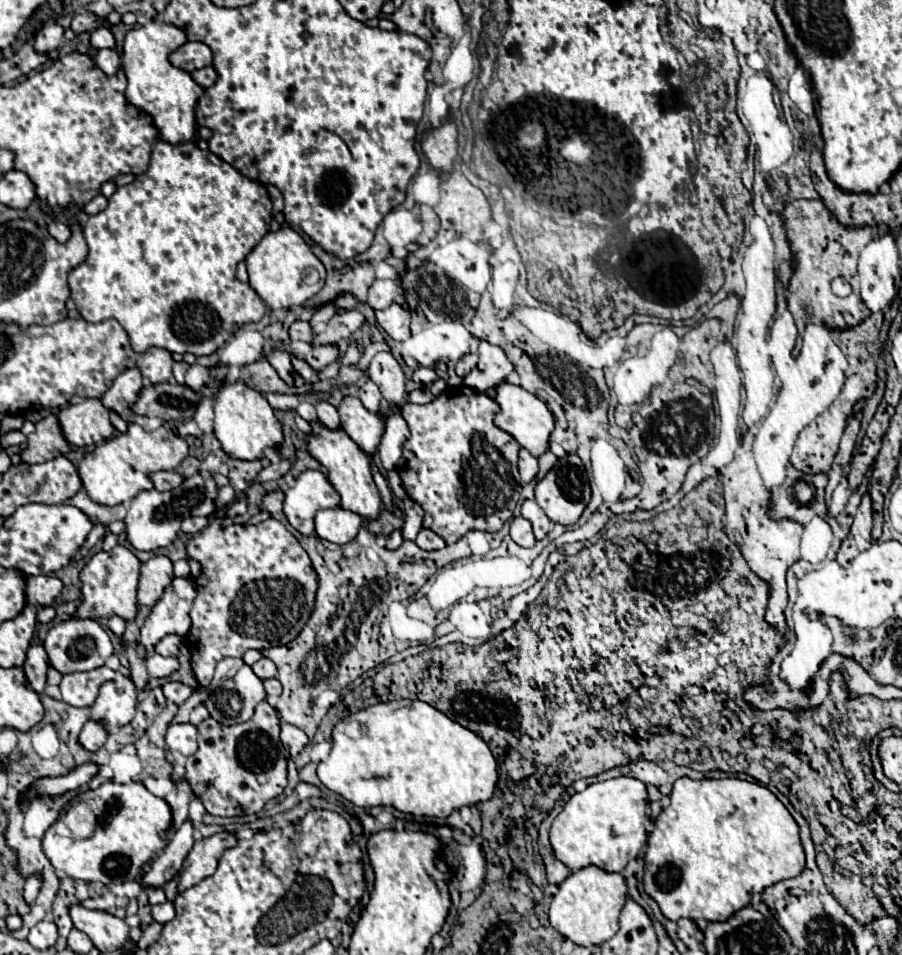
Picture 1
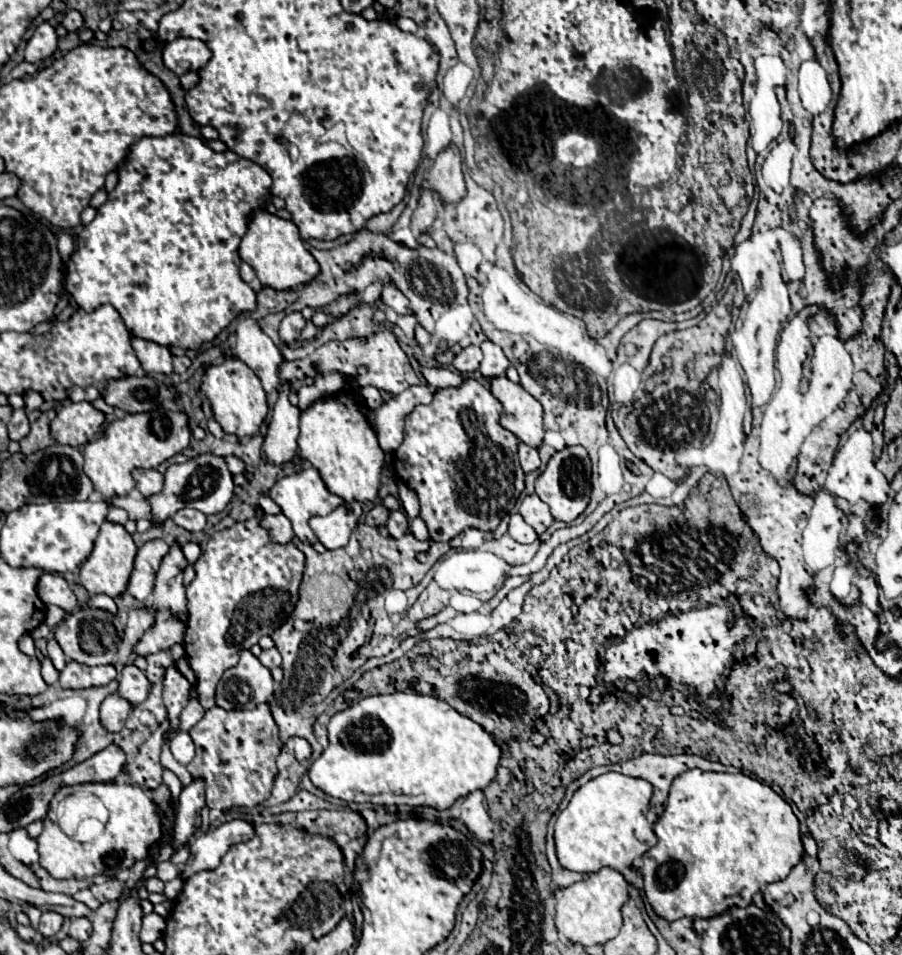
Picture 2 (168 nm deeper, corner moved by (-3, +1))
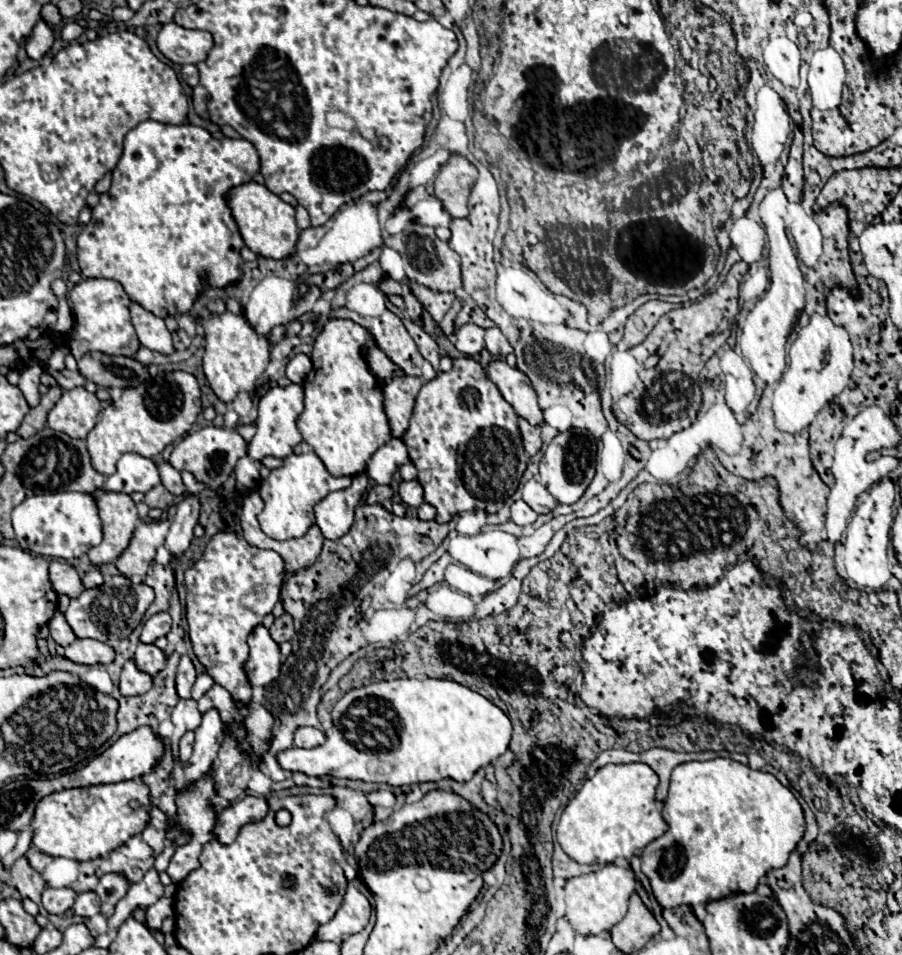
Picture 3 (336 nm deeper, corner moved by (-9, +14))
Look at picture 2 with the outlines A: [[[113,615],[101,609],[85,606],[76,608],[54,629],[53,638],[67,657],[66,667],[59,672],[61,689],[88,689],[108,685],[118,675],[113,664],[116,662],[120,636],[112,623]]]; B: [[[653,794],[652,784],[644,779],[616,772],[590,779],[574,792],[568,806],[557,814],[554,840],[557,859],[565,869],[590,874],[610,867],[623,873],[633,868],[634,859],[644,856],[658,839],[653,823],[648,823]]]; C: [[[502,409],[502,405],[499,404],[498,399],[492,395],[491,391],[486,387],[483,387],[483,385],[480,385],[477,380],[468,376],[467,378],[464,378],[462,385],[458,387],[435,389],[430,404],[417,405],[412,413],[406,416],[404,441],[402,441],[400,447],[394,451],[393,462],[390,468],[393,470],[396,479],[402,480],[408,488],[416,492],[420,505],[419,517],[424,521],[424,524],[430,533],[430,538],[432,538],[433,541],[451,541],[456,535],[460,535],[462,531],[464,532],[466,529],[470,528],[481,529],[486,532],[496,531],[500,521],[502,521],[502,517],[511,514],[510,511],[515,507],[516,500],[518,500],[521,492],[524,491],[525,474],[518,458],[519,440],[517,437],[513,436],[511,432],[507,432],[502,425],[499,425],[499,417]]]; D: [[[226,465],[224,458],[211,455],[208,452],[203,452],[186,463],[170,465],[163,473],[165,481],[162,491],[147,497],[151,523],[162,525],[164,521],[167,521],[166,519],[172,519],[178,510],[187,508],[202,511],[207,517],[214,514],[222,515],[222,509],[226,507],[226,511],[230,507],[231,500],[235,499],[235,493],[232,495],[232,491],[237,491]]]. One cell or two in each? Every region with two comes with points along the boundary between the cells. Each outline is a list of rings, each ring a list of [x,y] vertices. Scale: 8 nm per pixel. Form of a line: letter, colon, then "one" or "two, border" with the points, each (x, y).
A: two, border (67, 660), (71, 659), (89, 665), (112, 664)
B: one
C: one
D: one

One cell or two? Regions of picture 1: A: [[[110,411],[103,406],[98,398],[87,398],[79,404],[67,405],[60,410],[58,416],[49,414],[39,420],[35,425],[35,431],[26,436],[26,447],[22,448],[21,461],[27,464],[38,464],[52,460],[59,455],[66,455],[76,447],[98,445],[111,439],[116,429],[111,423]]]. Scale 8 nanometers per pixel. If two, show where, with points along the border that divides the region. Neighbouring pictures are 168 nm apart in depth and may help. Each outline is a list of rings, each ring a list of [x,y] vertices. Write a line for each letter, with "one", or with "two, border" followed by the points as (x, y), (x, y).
A: two, border (58, 416), (57, 420), (60, 431), (72, 448)

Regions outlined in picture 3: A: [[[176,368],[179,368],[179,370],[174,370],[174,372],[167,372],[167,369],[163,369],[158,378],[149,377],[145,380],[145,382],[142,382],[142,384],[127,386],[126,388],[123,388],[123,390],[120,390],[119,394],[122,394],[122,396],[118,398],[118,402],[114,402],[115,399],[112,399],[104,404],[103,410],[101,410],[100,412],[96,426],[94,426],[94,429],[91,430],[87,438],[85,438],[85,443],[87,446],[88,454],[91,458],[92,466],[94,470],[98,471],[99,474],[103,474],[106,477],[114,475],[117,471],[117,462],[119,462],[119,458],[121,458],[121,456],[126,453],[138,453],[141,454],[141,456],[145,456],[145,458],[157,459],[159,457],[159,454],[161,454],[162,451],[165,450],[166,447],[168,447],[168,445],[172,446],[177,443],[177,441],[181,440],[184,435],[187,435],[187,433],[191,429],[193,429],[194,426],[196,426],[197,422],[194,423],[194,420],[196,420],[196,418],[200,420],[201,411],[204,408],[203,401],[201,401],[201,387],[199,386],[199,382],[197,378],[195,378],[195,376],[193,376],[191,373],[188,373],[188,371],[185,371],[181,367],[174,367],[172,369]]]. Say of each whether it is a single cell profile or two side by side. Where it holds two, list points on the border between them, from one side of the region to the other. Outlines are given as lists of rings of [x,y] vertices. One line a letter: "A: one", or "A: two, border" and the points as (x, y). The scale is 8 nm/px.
A: one

